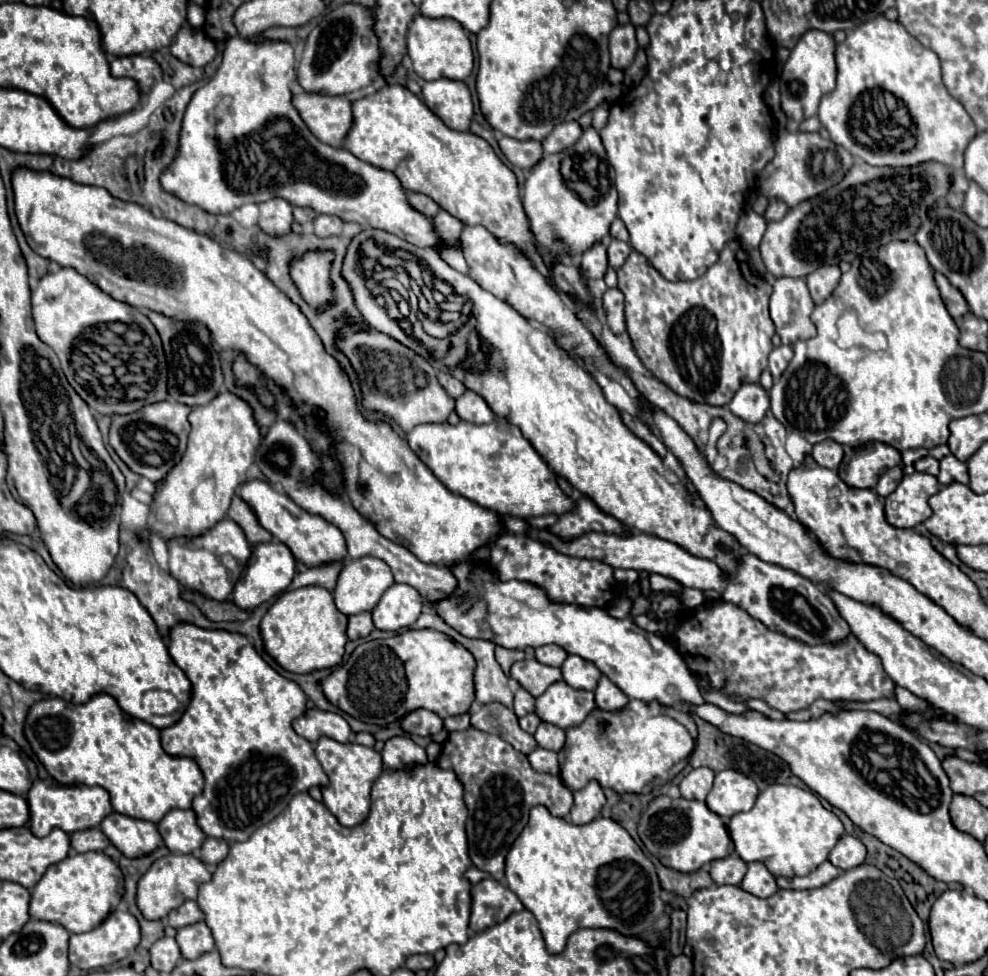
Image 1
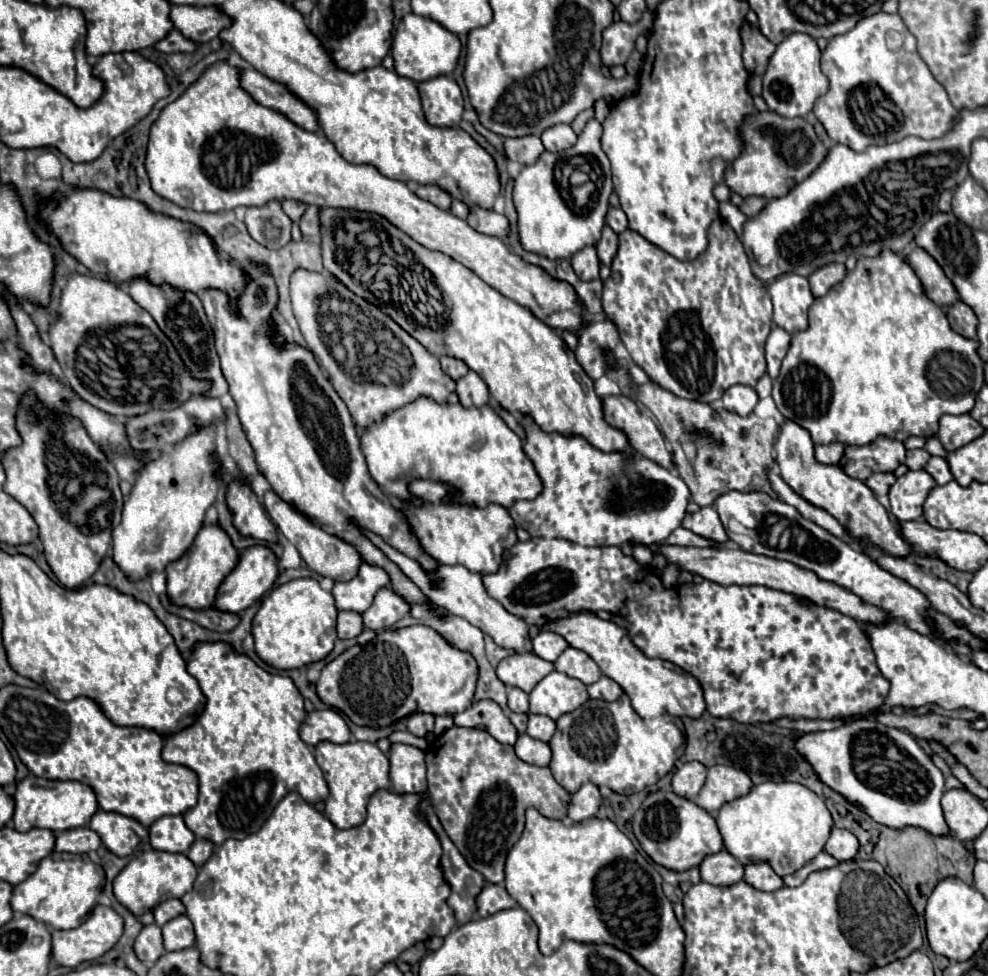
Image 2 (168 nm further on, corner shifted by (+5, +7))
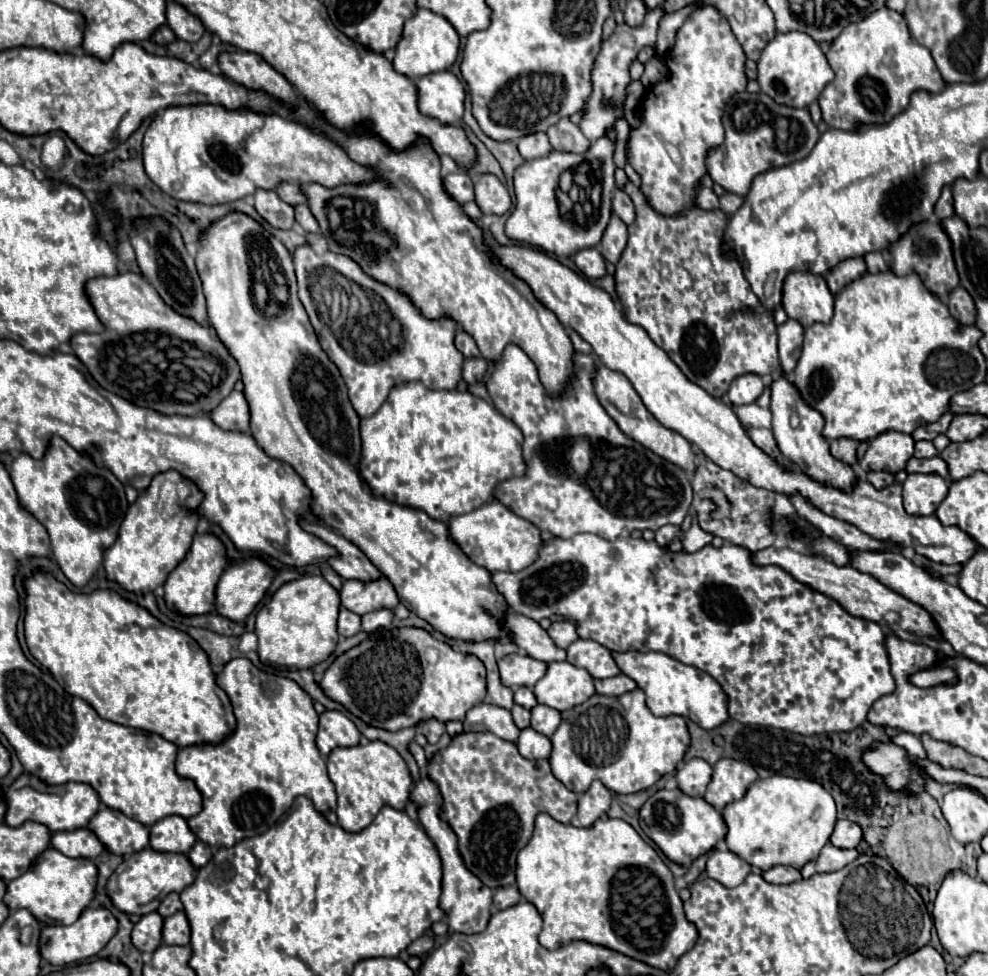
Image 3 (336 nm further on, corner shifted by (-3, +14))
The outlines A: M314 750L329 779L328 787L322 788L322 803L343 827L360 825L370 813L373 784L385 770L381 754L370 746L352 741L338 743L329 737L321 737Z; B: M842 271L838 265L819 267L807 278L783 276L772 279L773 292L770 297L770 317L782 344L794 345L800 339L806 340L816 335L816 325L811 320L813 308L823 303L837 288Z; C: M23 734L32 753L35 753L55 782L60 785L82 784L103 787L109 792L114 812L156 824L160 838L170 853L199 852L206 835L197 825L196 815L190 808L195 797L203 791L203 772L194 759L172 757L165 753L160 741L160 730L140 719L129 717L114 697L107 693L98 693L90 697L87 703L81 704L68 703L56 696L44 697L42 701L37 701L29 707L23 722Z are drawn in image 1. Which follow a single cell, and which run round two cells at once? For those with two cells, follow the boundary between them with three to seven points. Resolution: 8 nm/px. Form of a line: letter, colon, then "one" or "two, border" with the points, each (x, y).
A: one
B: two, border (806, 278), (806, 286), (815, 306)
C: two, border (189, 809), (173, 808), (156, 824)

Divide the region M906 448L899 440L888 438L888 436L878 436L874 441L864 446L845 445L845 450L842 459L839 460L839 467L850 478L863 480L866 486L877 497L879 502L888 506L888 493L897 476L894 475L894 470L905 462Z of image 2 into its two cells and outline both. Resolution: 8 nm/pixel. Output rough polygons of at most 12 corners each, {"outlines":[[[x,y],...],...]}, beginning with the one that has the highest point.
{"outlines":[[[878,436],[864,446],[845,445],[839,467],[867,480],[905,462],[899,440]],[[875,472],[865,480],[879,502],[888,506],[888,493],[897,476]]]}

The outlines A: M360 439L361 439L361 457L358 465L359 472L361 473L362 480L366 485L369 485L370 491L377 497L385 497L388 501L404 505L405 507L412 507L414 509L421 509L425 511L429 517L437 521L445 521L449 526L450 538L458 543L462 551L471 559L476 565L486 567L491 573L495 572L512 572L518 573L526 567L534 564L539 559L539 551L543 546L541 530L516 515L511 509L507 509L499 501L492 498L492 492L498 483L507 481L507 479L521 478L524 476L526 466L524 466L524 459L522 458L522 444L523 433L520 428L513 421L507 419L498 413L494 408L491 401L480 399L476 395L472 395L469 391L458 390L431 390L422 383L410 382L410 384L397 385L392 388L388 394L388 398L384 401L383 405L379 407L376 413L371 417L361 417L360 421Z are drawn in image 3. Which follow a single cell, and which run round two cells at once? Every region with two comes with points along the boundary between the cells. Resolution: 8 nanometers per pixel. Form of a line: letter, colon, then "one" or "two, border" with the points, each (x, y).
A: two, border (492, 500), (487, 500), (480, 506), (467, 512), (455, 514), (446, 521)

